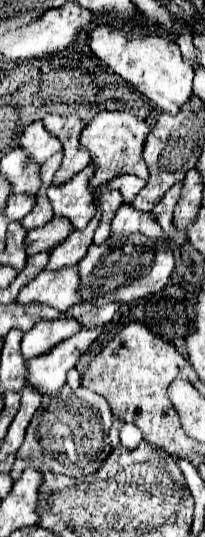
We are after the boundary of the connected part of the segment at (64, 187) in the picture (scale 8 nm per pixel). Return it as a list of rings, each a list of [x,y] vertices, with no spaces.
[[[88,166],[76,174],[70,182],[48,188],[48,198],[54,208],[54,216],[66,216],[76,230],[84,230],[96,214],[94,192],[90,190],[90,178],[94,168]]]

